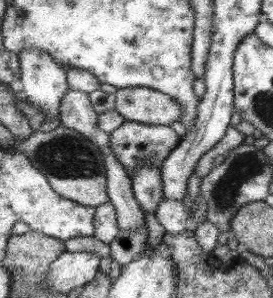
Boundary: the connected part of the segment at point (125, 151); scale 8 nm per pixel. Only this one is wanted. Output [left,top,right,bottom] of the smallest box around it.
[109,125,176,176]

